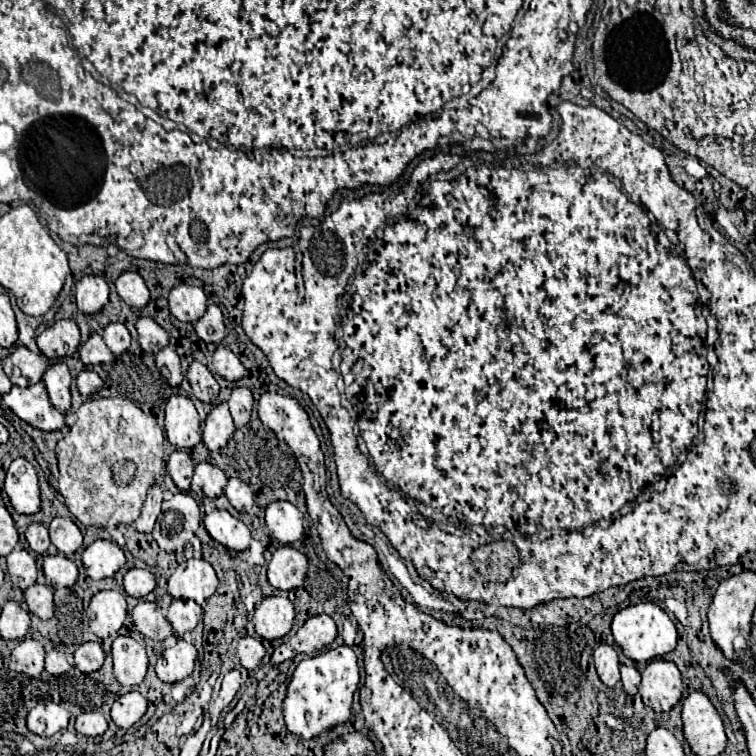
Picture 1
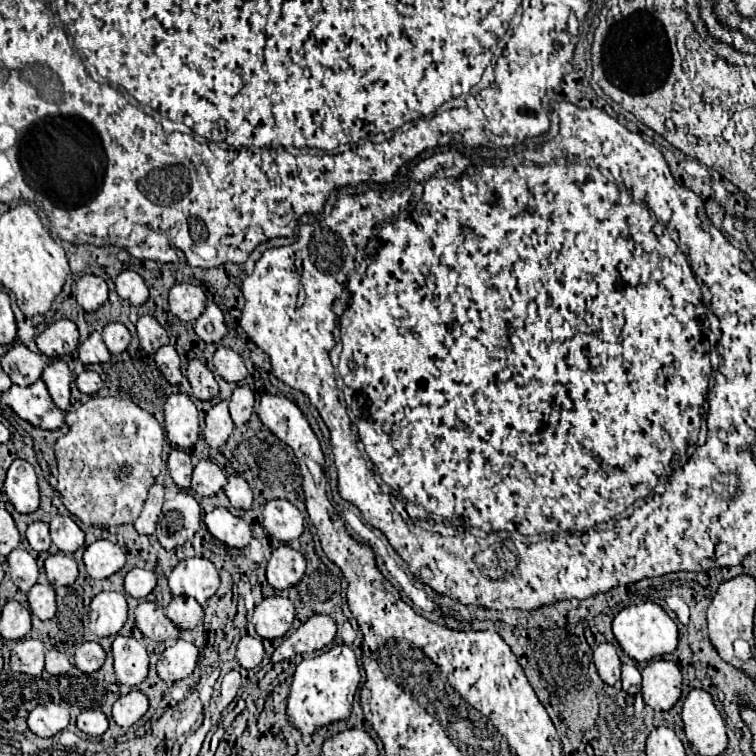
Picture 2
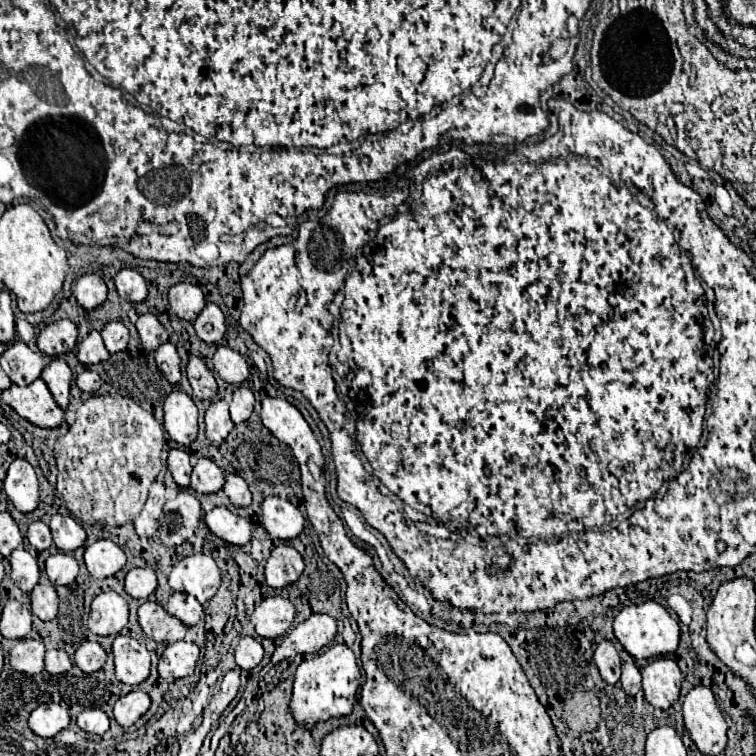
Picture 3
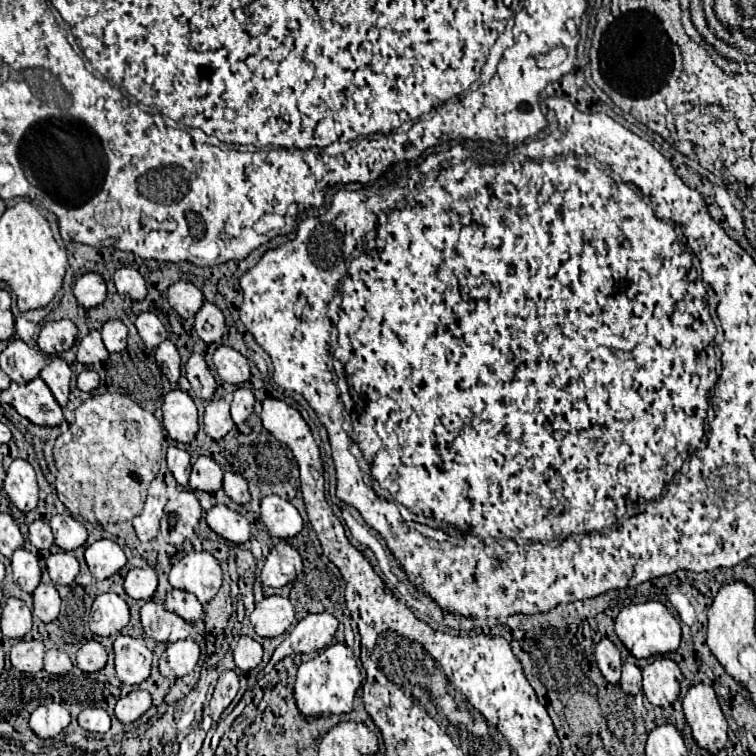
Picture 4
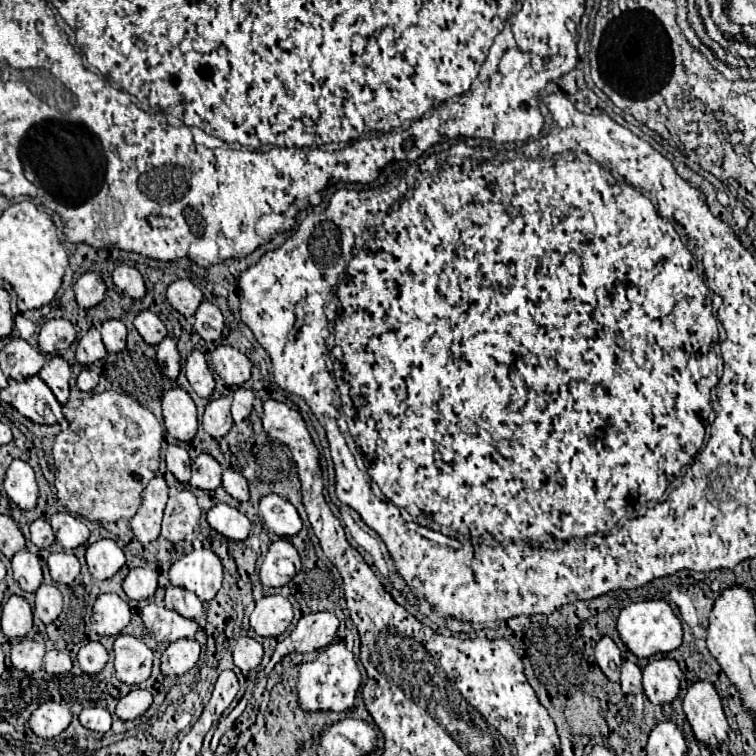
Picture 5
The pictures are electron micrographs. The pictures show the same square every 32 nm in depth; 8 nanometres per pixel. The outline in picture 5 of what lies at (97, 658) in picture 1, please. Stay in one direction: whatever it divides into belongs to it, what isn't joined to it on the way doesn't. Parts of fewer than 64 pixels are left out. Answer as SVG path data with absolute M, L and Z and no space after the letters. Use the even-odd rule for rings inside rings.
M90 642L78 652L78 664L86 674L100 672L106 666L106 662L108 662L108 652L100 642Z

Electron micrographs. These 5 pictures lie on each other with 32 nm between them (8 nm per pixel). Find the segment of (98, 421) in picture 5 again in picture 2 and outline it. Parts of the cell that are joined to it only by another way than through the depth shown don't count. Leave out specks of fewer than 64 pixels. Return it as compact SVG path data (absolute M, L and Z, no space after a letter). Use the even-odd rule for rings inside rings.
M94 396L76 410L76 416L78 420L70 426L68 434L58 438L54 446L60 472L58 492L62 496L62 504L68 508L72 516L76 516L84 524L106 528L134 522L144 506L148 488L156 482L162 470L162 446L166 442L164 428L150 412L142 410L132 400L120 396Z

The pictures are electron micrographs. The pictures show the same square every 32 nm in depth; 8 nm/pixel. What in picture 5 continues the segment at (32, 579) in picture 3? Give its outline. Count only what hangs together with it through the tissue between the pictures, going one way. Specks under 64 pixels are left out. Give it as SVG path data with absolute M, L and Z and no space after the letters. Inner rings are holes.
M20 550L12 558L12 570L14 570L16 582L26 592L36 592L36 588L44 582L40 560L34 554L30 554L28 550Z

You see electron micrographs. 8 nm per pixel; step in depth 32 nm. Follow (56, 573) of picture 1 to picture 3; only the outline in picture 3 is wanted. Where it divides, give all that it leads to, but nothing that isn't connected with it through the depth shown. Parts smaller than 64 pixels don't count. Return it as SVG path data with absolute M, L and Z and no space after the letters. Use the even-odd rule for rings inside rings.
M58 552L58 554L52 554L46 558L46 572L54 586L56 584L70 586L78 576L78 562L72 554Z

